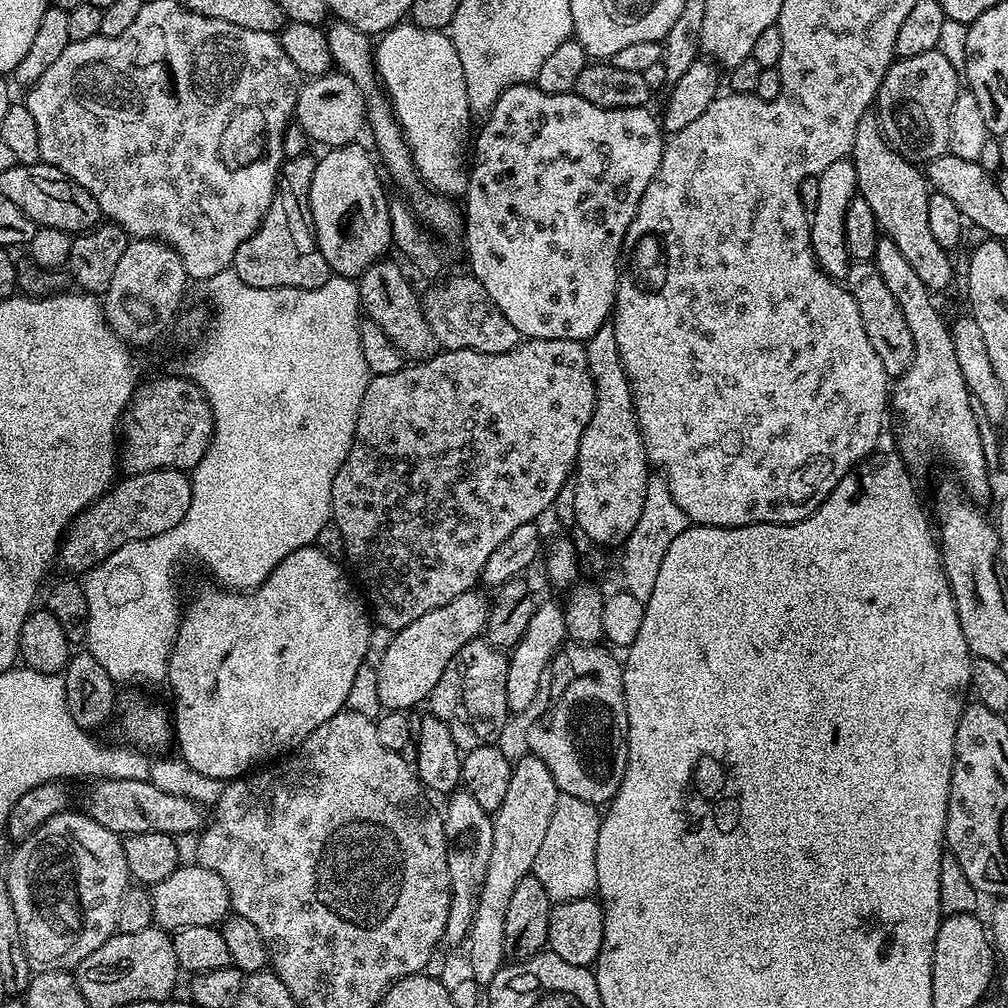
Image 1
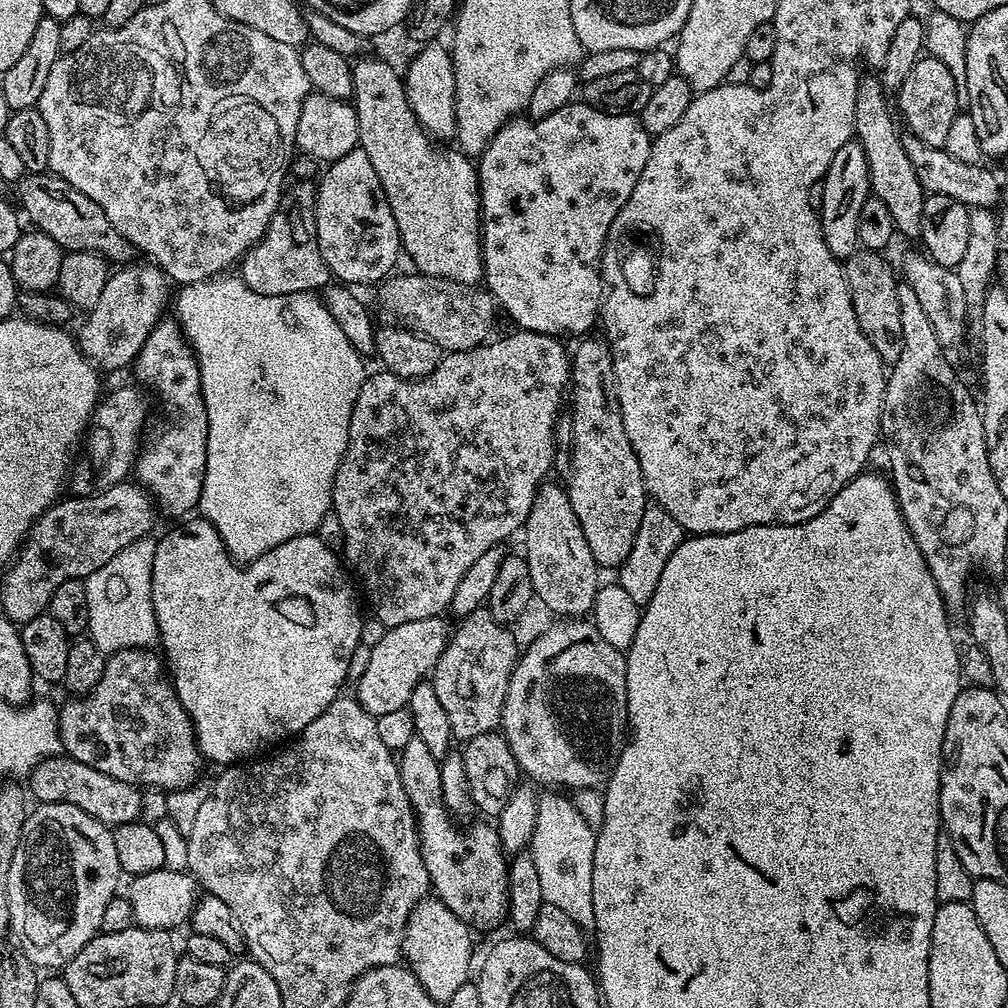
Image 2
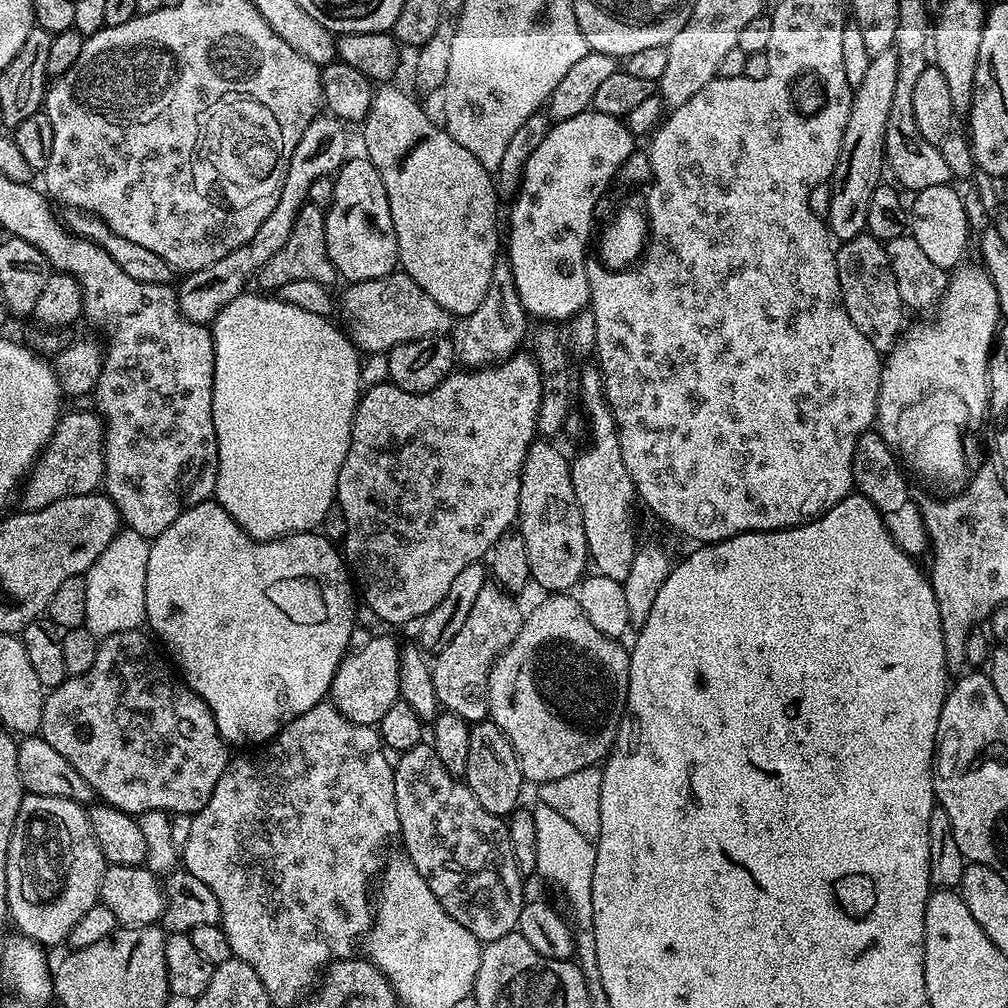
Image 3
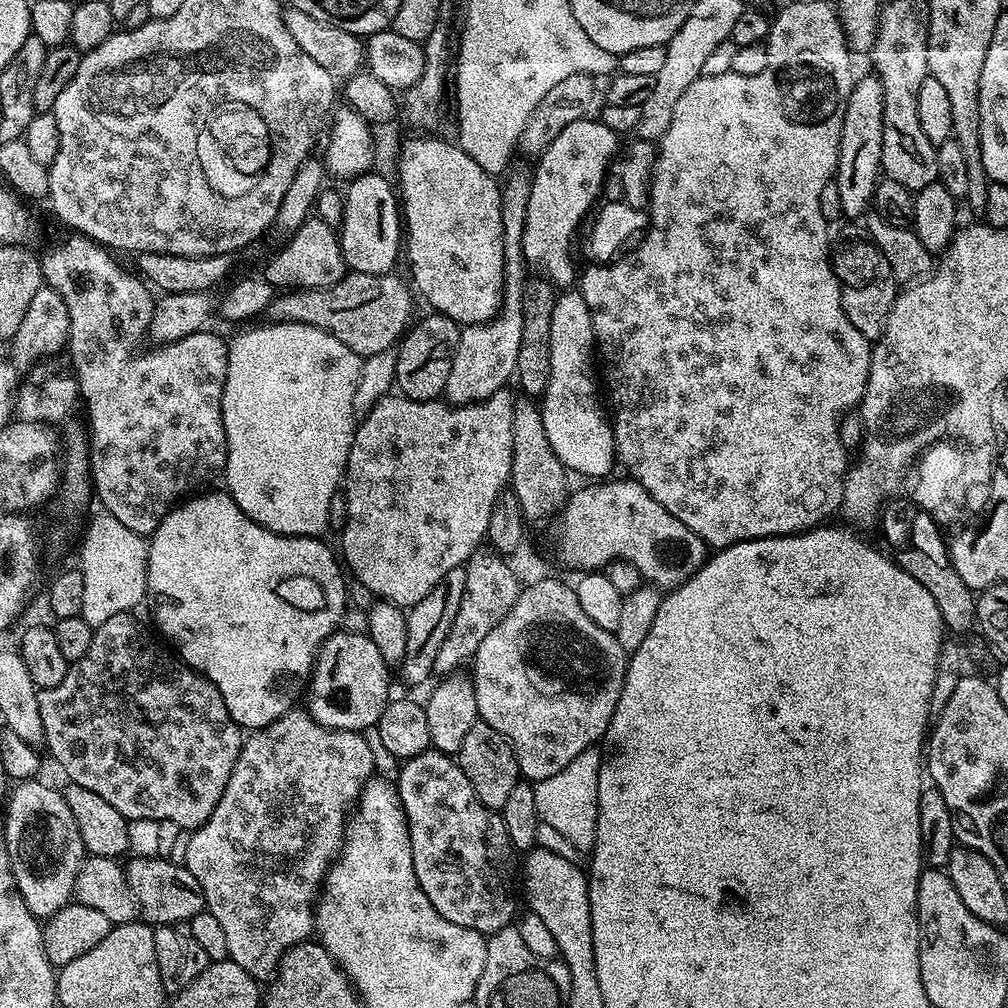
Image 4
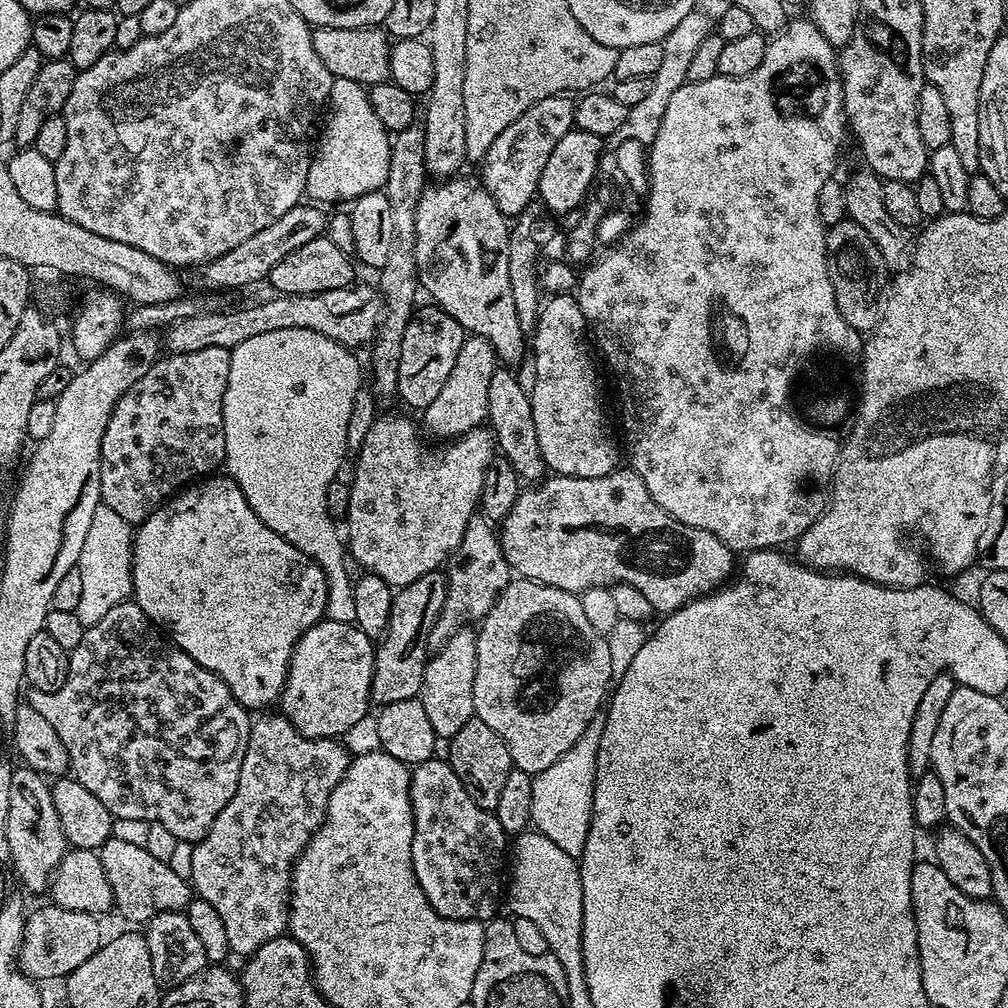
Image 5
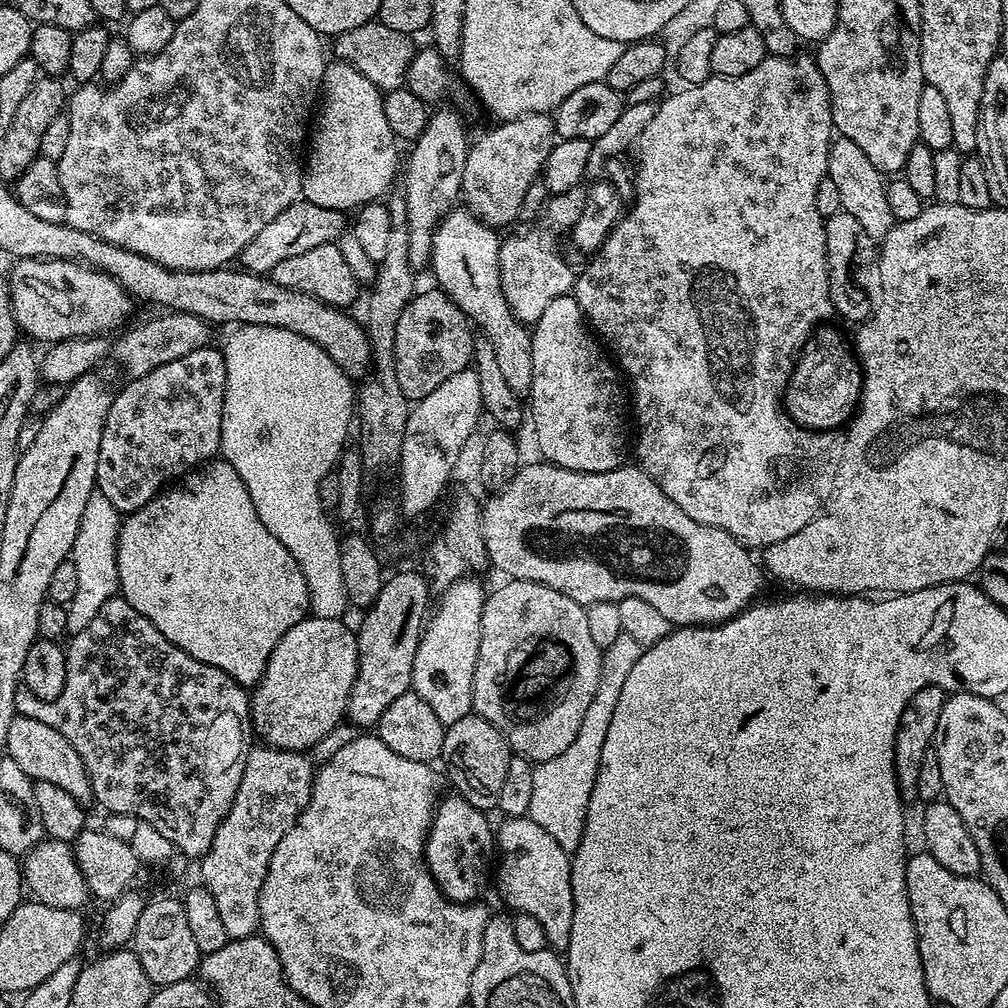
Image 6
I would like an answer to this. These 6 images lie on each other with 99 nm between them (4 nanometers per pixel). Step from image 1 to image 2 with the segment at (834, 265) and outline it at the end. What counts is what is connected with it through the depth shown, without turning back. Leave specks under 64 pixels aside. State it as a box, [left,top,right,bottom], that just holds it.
[818,139,872,258]

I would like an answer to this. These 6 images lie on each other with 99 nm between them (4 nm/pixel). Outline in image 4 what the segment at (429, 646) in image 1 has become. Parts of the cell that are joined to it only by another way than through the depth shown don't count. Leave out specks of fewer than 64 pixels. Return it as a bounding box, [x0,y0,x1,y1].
[306,630,390,733]

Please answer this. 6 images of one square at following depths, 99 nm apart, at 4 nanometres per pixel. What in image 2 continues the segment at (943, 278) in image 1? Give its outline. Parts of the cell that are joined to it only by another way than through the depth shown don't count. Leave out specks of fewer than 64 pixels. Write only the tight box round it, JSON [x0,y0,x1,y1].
[854,75,925,237]

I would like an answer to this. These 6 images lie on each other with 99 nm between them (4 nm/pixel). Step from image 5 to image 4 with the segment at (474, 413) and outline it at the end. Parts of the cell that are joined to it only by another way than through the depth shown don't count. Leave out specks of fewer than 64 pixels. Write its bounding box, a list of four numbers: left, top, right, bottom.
[444,162,532,404]

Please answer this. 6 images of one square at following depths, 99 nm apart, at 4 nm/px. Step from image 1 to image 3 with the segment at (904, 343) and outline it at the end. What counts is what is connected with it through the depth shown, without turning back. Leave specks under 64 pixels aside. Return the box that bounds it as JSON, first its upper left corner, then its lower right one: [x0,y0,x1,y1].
[836,234,906,352]

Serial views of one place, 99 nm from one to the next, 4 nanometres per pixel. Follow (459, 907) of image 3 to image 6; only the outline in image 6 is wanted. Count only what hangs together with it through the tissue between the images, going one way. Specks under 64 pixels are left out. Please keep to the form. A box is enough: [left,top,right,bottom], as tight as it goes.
[424,796,494,903]

